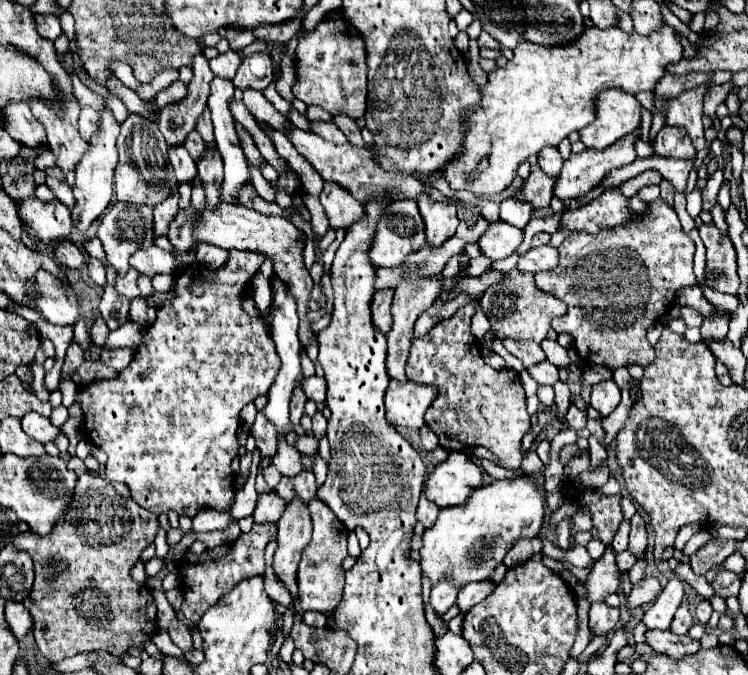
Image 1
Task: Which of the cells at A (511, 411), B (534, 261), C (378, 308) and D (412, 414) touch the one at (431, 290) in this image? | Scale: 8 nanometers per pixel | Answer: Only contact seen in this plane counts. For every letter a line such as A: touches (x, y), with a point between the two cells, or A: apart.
A: touches (407, 358)
B: apart
C: touches (391, 312)
D: touches (398, 380)

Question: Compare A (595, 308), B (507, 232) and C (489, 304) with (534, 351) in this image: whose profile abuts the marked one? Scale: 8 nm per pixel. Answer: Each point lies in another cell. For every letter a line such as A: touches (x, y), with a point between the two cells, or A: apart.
A: apart
B: apart
C: touches (521, 340)

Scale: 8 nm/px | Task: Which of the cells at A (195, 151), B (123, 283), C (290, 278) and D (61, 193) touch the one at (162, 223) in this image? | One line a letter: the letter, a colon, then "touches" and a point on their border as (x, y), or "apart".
A: apart
B: apart
C: touches (170, 222)
D: apart

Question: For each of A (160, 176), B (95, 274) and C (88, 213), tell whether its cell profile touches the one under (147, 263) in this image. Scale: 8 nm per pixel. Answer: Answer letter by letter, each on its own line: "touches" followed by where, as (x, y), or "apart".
A: apart
B: apart
C: apart

